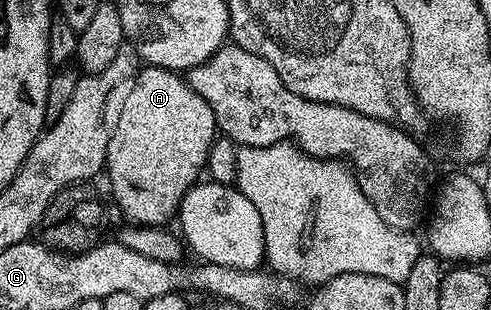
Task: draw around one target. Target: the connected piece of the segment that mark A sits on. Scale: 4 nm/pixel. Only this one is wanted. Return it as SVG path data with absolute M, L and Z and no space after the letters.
M159 66L139 69L108 140L104 167L125 221L135 226L165 227L166 221L177 215L182 197L203 177L215 137L212 108L181 73Z

